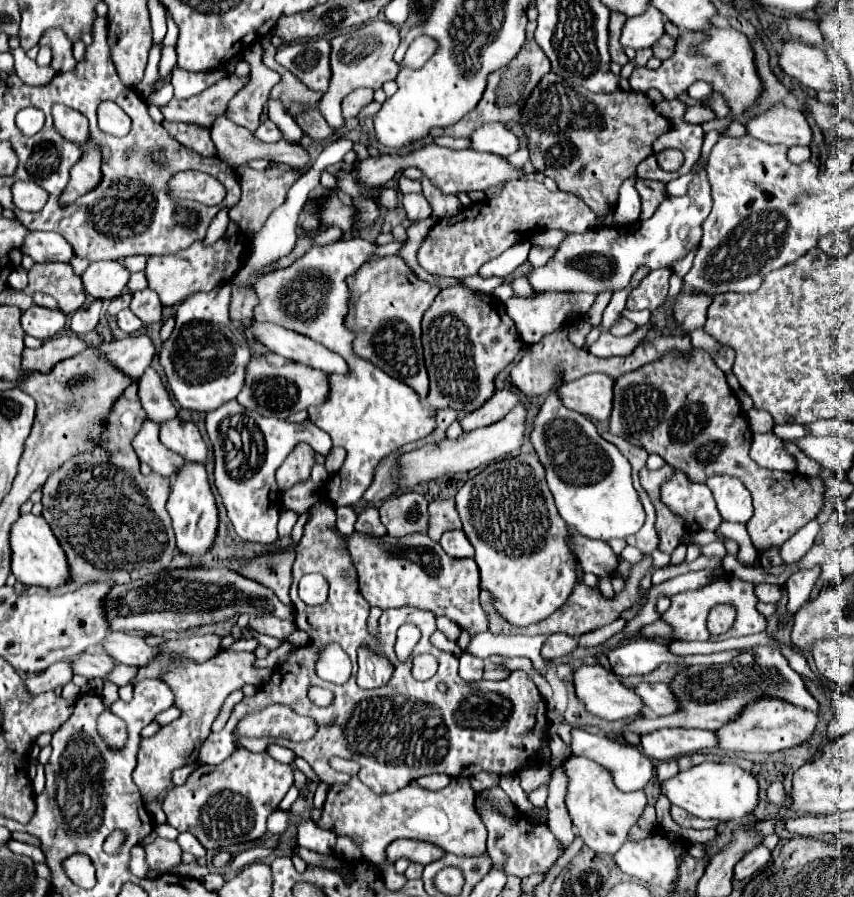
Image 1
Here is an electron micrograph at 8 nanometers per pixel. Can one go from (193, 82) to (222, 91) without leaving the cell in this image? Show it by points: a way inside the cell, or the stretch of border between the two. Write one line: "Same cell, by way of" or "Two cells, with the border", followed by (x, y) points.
Two cells, with the border (174, 97), (190, 98), (200, 94), (208, 89), (208, 87), (214, 85), (214, 83), (221, 81), (227, 74)

